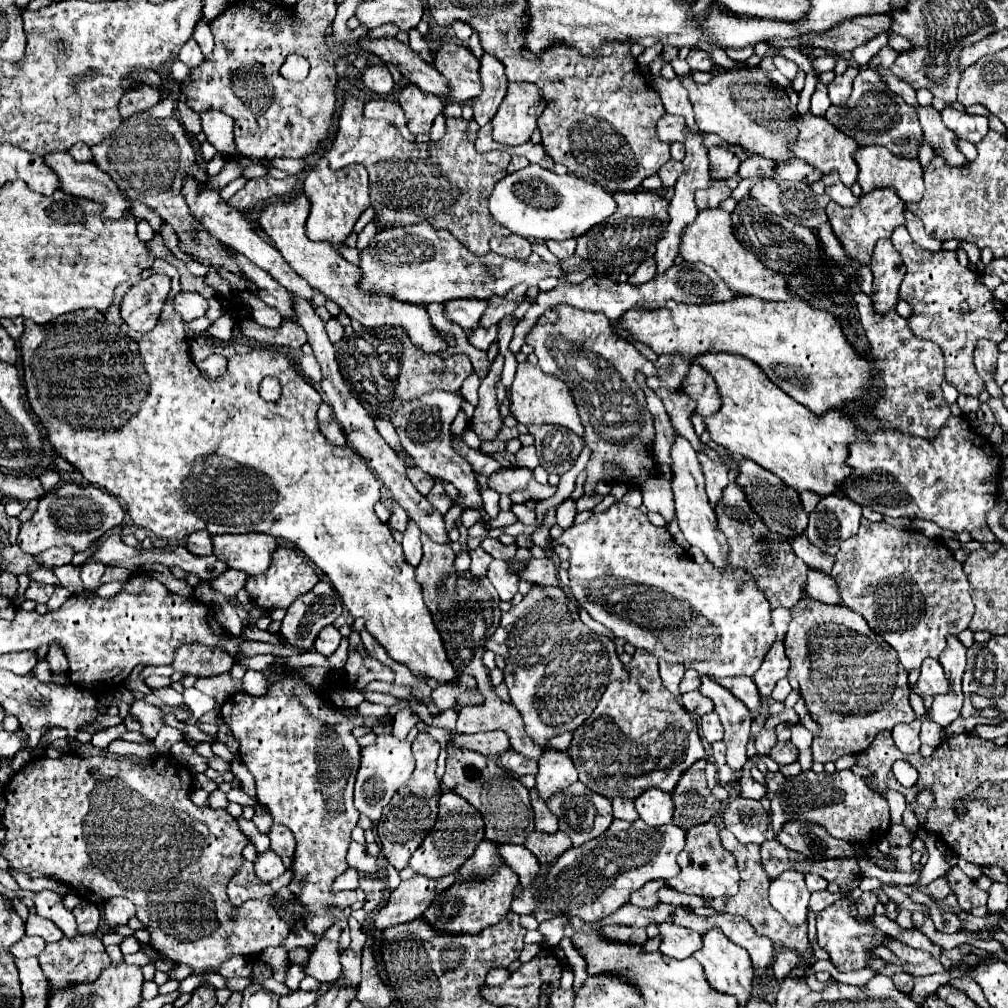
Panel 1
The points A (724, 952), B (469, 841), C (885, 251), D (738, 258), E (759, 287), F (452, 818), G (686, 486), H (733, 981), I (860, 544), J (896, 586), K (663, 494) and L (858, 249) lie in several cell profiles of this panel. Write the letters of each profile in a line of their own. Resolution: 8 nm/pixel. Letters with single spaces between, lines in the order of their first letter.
A H
B F
C
D E
G
I J
K
L

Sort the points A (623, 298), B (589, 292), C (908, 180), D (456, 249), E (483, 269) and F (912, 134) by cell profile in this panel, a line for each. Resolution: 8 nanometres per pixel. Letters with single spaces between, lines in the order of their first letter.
A B
C
D E
F

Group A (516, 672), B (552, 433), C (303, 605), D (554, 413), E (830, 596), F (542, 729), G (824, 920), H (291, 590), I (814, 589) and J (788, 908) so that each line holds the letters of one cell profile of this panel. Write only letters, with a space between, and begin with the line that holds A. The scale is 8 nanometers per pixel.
A F
B
C
D
E I
G
H
J

